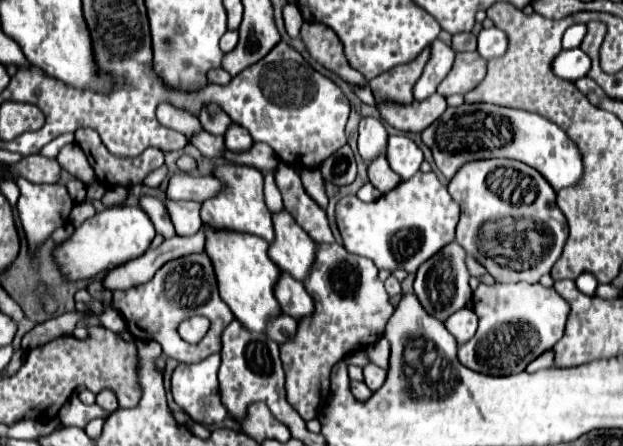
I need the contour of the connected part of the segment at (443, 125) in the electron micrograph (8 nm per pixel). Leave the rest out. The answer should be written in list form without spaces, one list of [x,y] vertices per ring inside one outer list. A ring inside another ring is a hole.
[[[463,103],[459,107],[447,107],[437,121],[421,131],[421,139],[431,149],[439,171],[447,179],[451,179],[465,163],[491,157],[507,157],[531,165],[549,181],[555,191],[577,187],[585,171],[579,147],[575,147],[575,143],[559,125],[539,113],[511,107],[487,103]]]

